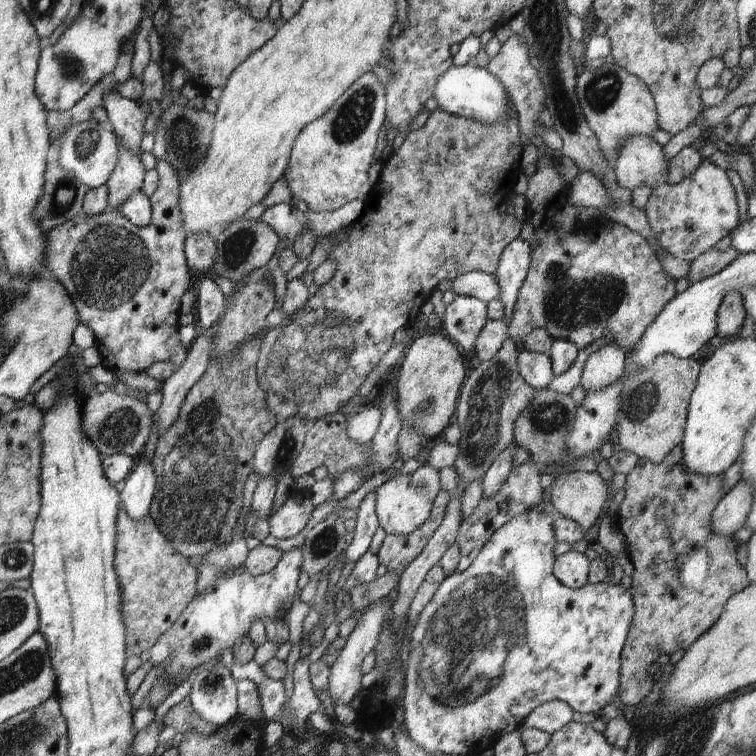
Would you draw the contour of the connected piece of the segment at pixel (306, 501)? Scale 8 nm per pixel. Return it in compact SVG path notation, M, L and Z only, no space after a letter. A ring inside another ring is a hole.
M294 483L284 505L268 518L270 534L278 540L294 538L296 534L300 534L306 528L314 509L312 489L298 489Z

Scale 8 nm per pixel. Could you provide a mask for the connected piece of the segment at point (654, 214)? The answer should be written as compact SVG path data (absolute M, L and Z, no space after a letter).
M706 158L696 172L678 184L658 184L650 193L644 212L662 249L680 260L689 261L708 252L722 238L730 236L740 222L736 192L726 174L726 167L710 158Z

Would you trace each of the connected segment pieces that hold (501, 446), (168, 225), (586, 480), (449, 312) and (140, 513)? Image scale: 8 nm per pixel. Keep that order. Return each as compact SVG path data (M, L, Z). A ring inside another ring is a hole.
M508 335L494 358L469 370L462 383L454 416L461 430L460 444L457 445L459 452L454 462L454 470L460 480L456 482L460 484L460 494L464 494L472 482L482 480L500 452L513 444L516 418L534 398L536 389L520 376L517 361L519 353L514 341Z
M158 160L155 169L160 184L151 198L151 221L148 226L140 228L118 214L117 210L107 208L96 216L80 213L76 218L45 232L44 266L66 288L70 300L76 306L79 322L94 333L101 363L114 375L146 372L157 362L172 362L172 366L178 370L188 356L188 348L182 345L178 335L180 299L190 288L189 266L184 254L185 232L178 204L180 186L176 175L179 170L164 160Z
M574 471L553 478L548 487L550 502L559 516L570 518L580 524L584 531L592 528L599 517L606 512L607 486L602 477L595 472Z
M457 295L445 307L445 315L441 322L445 334L458 342L468 354L468 358L474 360L474 342L488 319L486 302L472 296Z
M138 458L120 486L120 502L132 520L142 520L149 515L150 505L156 492L156 472L152 466L153 458Z

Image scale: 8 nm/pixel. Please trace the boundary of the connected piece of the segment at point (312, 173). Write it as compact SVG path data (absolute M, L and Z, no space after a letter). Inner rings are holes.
M373 72L364 74L334 102L328 112L300 131L290 154L288 168L282 176L288 183L294 201L303 200L309 210L316 213L334 212L352 201L365 202L372 190L368 169L373 164L372 158L378 134L386 116L385 94L385 86L378 80L376 74Z

